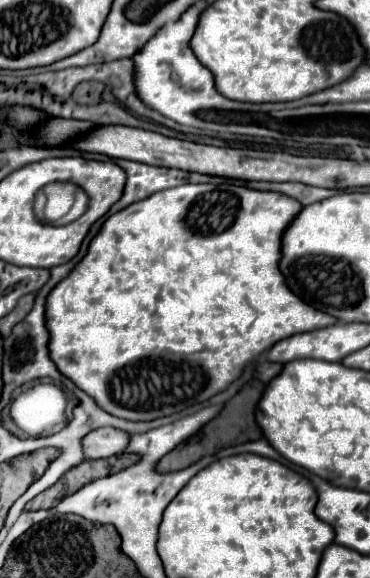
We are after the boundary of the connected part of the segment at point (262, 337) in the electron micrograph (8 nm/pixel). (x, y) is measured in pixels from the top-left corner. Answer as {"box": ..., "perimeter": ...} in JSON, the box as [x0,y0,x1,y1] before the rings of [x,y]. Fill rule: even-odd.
{"box":[46,184,338,420],"perimeter":[[[184,184],[172,190],[162,190],[160,194],[152,194],[152,198],[146,198],[144,202],[136,202],[116,212],[104,222],[100,234],[90,242],[86,258],[48,296],[46,302],[46,326],[50,332],[48,348],[56,368],[64,376],[68,376],[78,388],[90,394],[98,402],[98,406],[104,408],[106,412],[126,420],[156,420],[162,416],[170,416],[174,412],[182,412],[194,404],[206,402],[208,398],[226,390],[236,378],[240,378],[240,374],[252,360],[270,350],[276,342],[300,332],[310,332],[316,328],[336,324],[338,320],[332,318],[330,314],[324,314],[308,306],[304,300],[296,298],[296,294],[288,290],[284,276],[280,272],[284,230],[300,214],[302,208],[304,206],[300,206],[300,202],[288,198],[286,194],[252,190],[234,184]]]}

